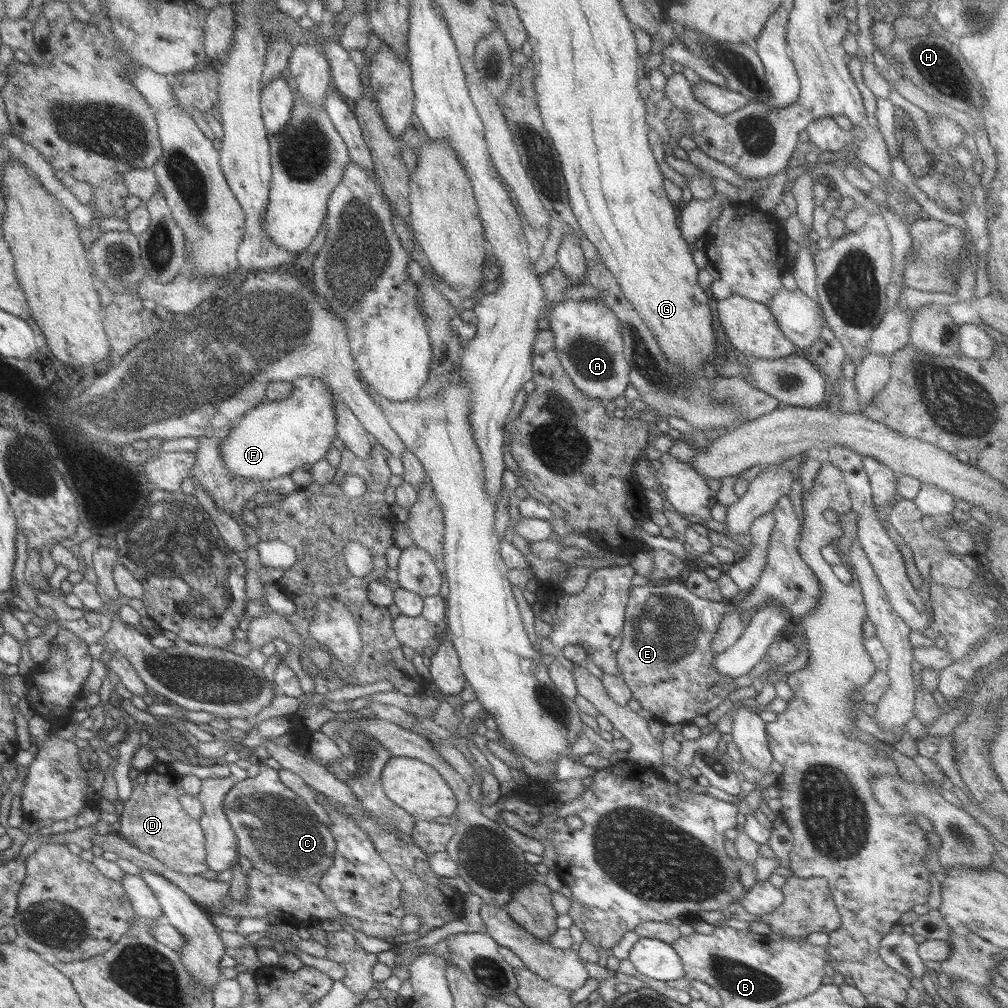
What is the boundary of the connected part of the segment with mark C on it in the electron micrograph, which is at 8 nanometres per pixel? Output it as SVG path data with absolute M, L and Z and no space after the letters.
M260 763L259 772L253 776L253 778L246 778L241 780L241 782L234 782L233 786L225 793L225 798L222 800L221 808L227 821L229 822L231 831L233 832L234 838L236 839L236 852L245 856L247 860L251 863L251 866L255 870L263 871L263 874L271 874L277 872L283 872L289 875L299 875L299 877L307 877L314 875L315 873L322 875L327 868L331 866L333 853L335 853L334 841L329 833L328 828L320 824L313 812L307 808L305 802L301 800L299 796L293 793L289 788L287 788L283 783L278 780L277 771L268 768L267 766Z

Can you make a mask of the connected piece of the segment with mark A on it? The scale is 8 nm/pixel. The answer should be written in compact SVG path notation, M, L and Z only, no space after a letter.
M563 299L551 306L548 320L557 361L573 386L589 398L604 403L622 395L629 383L629 372L622 356L622 339L615 313L597 299L578 302Z

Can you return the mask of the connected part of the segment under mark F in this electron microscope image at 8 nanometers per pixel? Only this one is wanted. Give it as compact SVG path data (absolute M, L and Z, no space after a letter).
M311 375L297 377L290 382L293 386L289 395L276 401L265 401L248 410L231 427L229 434L220 439L219 455L223 459L223 465L235 475L235 477L250 478L254 482L271 480L283 475L291 474L295 469L303 468L304 464L312 465L321 460L325 452L332 445L335 438L335 413L333 413L333 394L331 389L319 378Z

